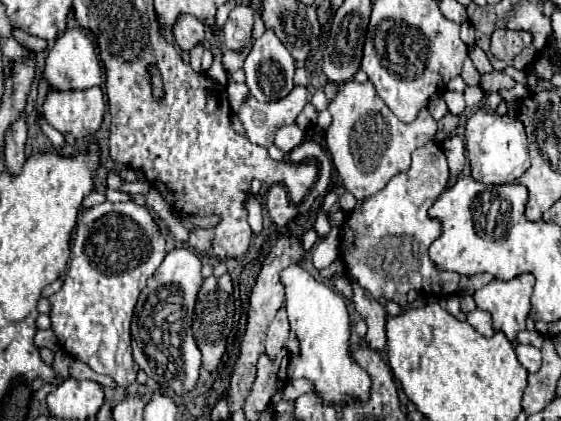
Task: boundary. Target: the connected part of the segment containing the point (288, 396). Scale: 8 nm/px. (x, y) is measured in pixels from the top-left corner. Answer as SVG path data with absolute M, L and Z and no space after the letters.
M291 380L289 384L286 384L284 387L283 400L294 401L295 398L313 390L311 382L309 380Z

